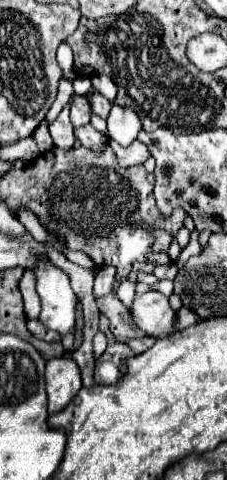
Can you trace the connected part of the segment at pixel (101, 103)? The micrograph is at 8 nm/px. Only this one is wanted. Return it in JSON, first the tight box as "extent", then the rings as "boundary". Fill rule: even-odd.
{"extent":[90,93,112,119],"boundary":[[[94,93],[90,105],[92,105],[92,111],[94,111],[96,115],[104,117],[104,119],[108,117],[108,111],[110,111],[110,107],[112,107],[112,103],[110,103],[104,95],[100,95],[100,93]]]}

